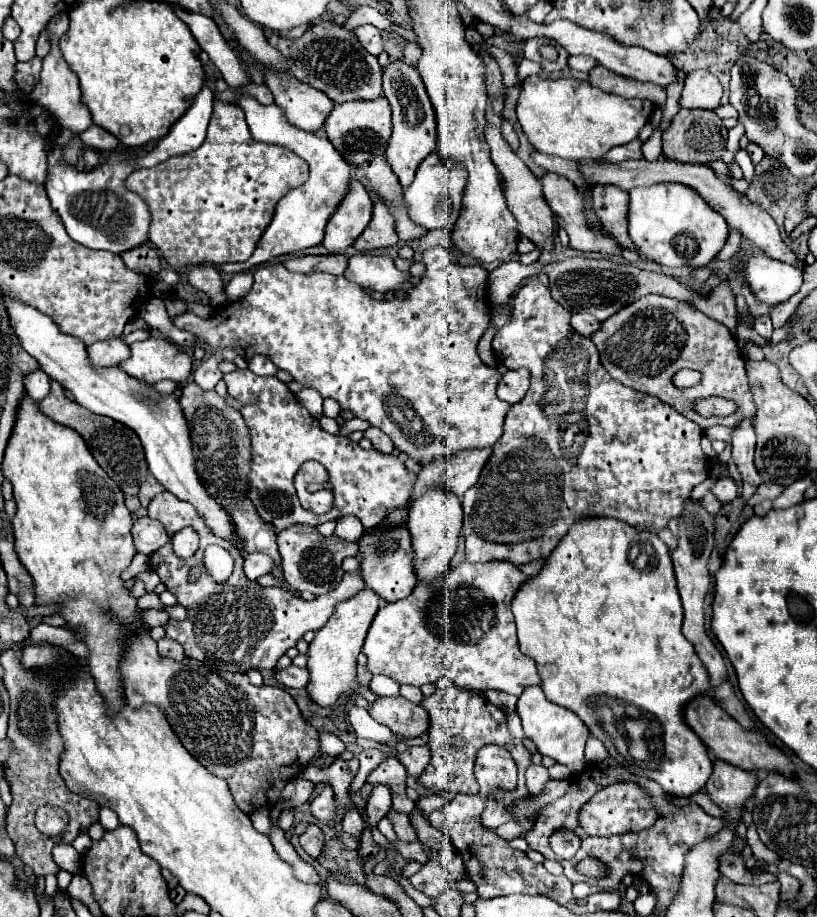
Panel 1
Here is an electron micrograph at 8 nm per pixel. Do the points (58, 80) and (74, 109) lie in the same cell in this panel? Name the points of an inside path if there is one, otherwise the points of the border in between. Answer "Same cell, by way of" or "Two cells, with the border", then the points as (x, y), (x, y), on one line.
Same cell, by way of (69, 106)

